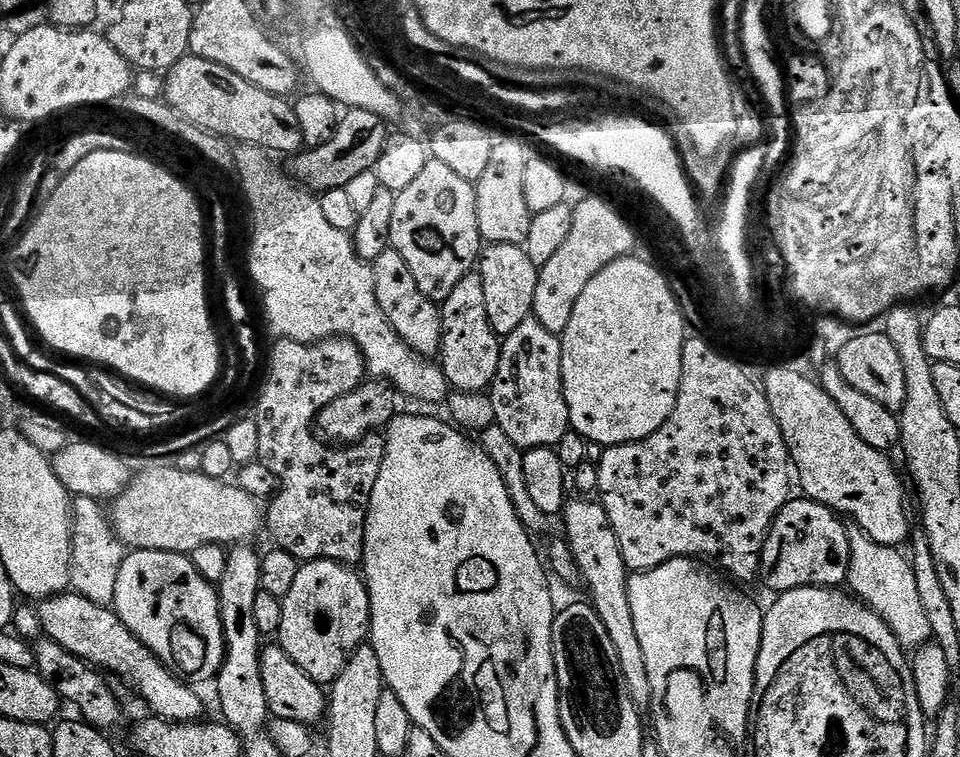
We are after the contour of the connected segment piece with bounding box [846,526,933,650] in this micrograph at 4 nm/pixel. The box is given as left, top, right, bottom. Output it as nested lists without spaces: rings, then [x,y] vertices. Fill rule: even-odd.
[[[859,526],[853,527],[848,537],[852,562],[847,587],[884,619],[904,649],[916,650],[929,643],[933,639],[932,627],[926,606],[922,606],[922,597],[918,594],[918,582],[914,579],[911,559],[905,553],[903,556],[899,547],[874,542],[874,538],[870,538]]]

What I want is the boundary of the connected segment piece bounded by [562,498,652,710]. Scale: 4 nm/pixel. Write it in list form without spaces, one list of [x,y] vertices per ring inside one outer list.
[[[590,498],[577,499],[568,501],[562,513],[566,528],[565,539],[571,546],[575,561],[578,562],[583,583],[590,590],[590,603],[600,615],[602,626],[606,626],[606,634],[610,634],[614,650],[618,650],[618,666],[622,666],[622,678],[626,678],[626,690],[630,690],[634,706],[641,710],[651,709],[650,673],[646,671],[645,655],[642,654],[638,630],[634,626],[634,614],[630,610],[630,573],[625,566],[621,537],[599,501]]]

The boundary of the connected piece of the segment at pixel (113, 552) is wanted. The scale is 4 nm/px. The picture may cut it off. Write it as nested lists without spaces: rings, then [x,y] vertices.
[[[78,496],[72,500],[72,582],[71,591],[82,598],[90,598],[90,602],[105,606],[115,605],[118,590],[118,574],[122,570],[122,562],[126,555],[126,545],[116,535],[115,528],[105,505],[94,498]]]

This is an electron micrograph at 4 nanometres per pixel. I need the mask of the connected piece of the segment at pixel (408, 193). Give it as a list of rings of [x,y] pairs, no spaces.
[[[429,159],[416,181],[396,193],[388,242],[402,254],[426,298],[437,302],[450,298],[454,286],[474,271],[482,256],[475,183],[454,174],[443,162]]]

